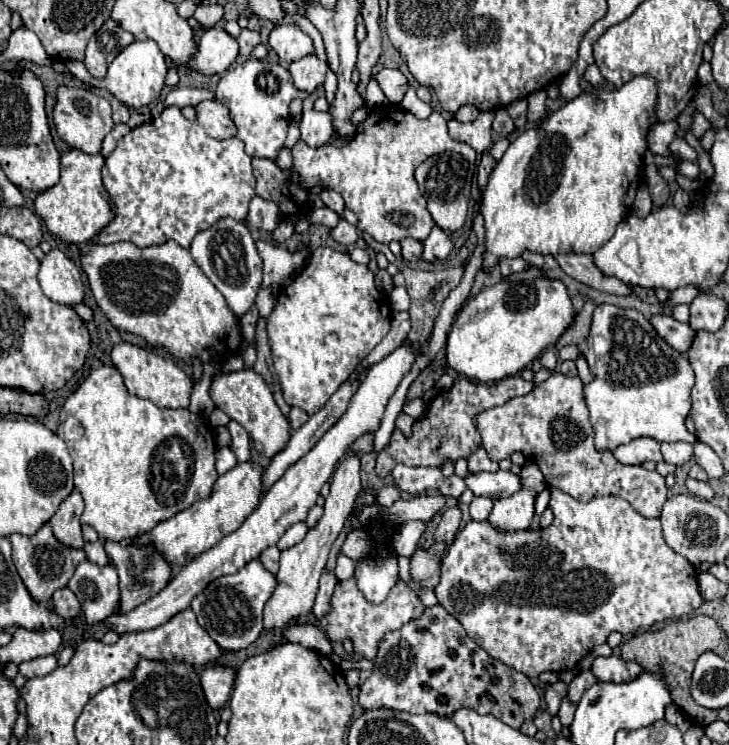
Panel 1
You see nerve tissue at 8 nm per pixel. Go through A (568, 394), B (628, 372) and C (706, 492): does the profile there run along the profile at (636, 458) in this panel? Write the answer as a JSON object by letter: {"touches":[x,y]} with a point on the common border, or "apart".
{"A":{"touches":[624,463]},"B":{"touches":[637,438]},"C":"apart"}

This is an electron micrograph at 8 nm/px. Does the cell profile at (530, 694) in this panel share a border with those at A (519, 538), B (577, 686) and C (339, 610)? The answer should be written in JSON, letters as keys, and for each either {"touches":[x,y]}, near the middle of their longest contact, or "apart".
{"A":{"touches":[480,646]},"B":"apart","C":{"touches":[397,629]}}

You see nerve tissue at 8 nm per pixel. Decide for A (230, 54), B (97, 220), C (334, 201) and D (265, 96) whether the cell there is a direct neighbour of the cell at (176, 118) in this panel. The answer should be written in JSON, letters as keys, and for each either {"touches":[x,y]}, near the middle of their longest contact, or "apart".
{"A":"apart","B":{"touches":[109,199]},"C":"apart","D":{"touches":[243,146]}}

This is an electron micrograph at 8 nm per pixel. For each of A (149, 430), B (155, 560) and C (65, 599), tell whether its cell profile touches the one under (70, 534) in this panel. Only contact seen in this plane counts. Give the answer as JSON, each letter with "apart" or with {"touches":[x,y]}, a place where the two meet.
{"A":{"touches":[83,504]},"B":"apart","C":"apart"}

